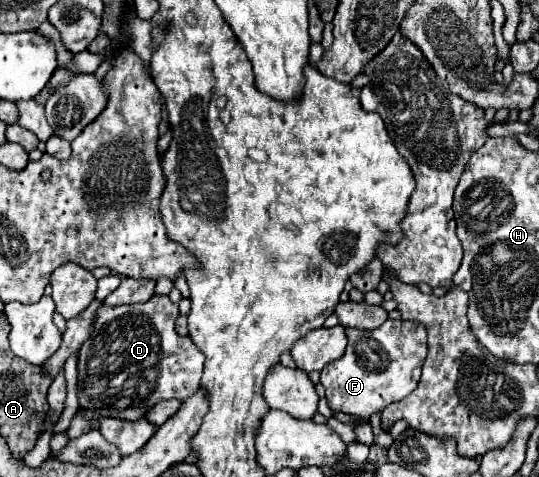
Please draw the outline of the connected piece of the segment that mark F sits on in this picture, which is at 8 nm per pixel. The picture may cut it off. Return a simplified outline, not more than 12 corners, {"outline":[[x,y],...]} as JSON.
{"outline":[[346,328],[320,372],[332,410],[358,424],[420,380],[426,330]]}

